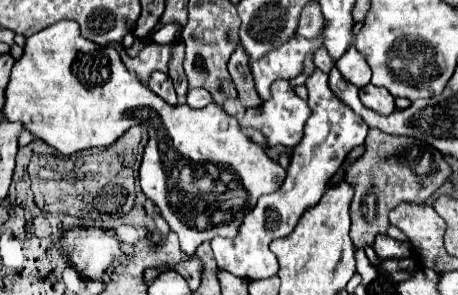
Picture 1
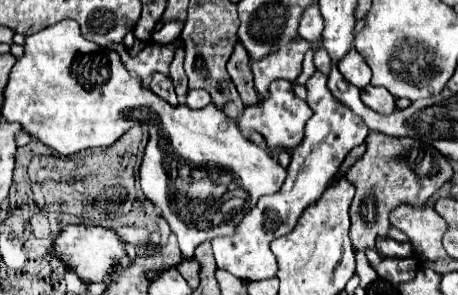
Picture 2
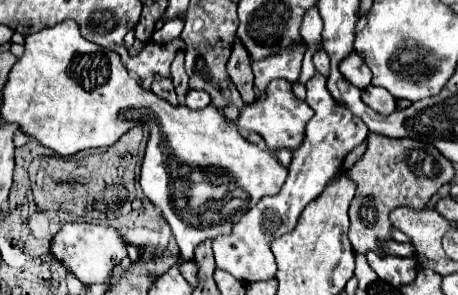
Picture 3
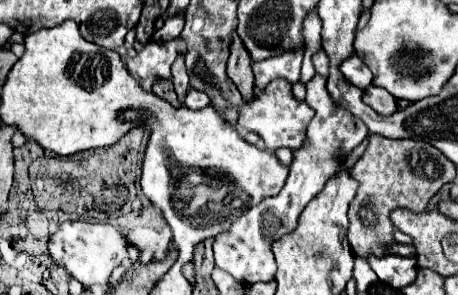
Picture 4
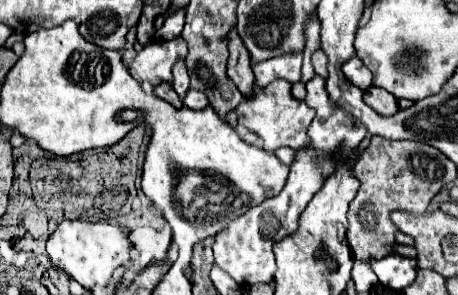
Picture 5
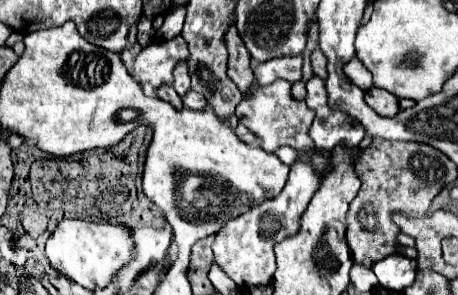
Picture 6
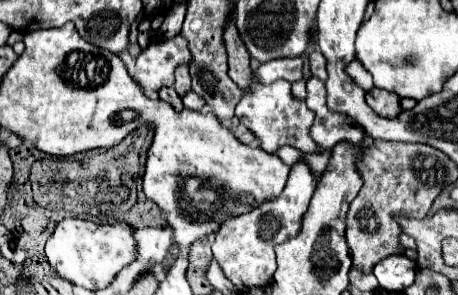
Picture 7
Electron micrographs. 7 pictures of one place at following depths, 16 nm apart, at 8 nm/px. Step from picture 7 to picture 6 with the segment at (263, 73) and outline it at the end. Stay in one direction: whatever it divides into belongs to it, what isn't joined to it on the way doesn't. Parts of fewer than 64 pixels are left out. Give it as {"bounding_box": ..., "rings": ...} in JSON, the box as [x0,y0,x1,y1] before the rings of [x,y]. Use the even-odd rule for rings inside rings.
{"bounding_box":[254,54,302,86],"rings":[[[302,54],[297,56],[280,56],[280,58],[272,58],[272,60],[260,62],[260,64],[254,66],[256,84],[266,86],[268,82],[274,82],[280,78],[290,83],[297,82],[302,79],[302,63]]]}

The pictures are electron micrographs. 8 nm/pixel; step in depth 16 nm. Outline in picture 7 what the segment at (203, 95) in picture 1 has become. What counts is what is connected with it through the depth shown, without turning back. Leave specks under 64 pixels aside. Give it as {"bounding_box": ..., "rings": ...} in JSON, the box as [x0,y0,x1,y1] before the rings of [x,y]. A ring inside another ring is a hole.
{"bounding_box":[182,92,206,110],"rings":[[[188,92],[184,98],[182,98],[182,102],[184,102],[184,106],[188,108],[188,110],[202,110],[204,106],[206,106],[206,102],[204,102],[204,98],[200,98],[196,92]]]}

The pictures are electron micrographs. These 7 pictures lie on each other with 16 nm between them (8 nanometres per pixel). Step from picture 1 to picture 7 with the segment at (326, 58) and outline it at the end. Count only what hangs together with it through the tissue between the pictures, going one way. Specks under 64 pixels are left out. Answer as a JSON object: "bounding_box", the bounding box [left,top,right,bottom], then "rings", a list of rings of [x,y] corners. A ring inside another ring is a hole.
{"bounding_box":[310,48,326,80],"rings":[[[318,48],[310,54],[310,68],[312,68],[312,76],[326,80],[326,58]]]}

